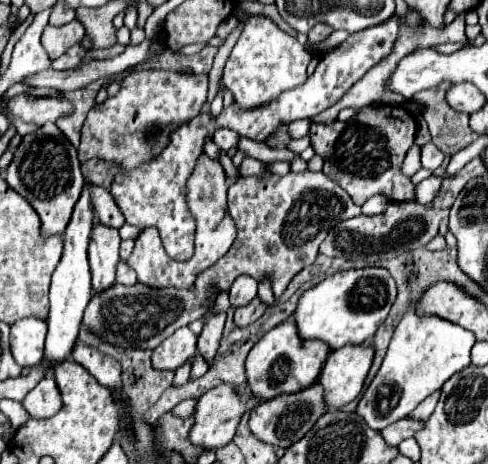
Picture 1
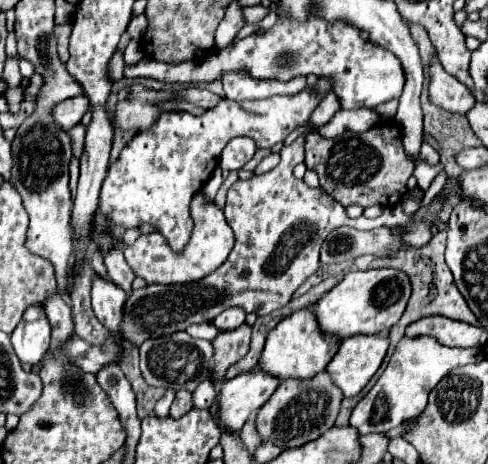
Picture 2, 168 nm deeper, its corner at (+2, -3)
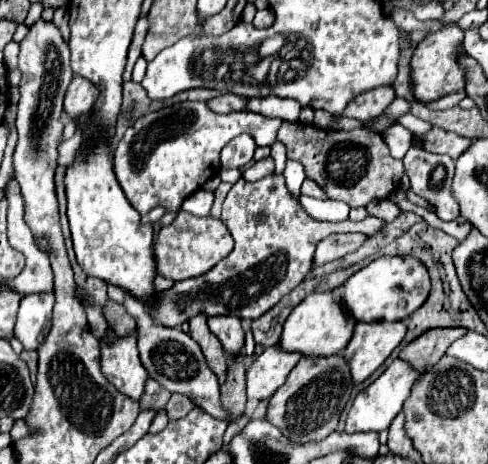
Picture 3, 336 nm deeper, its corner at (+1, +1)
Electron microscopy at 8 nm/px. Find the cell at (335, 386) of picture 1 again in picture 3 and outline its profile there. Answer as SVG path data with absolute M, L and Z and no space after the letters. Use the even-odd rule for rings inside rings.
M357 322L353 338L343 350L353 384L361 384L365 378L369 378L401 344L405 332L405 322Z

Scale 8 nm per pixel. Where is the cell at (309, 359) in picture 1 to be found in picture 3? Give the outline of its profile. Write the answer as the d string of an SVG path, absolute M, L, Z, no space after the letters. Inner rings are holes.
M315 292L299 302L287 316L277 346L285 352L299 352L301 356L331 356L343 352L353 336L353 328L355 320L351 320L351 316L345 312L337 292Z

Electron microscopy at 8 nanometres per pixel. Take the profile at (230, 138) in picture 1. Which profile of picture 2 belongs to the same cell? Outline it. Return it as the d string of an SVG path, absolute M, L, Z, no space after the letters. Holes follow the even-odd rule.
M234 138L220 156L220 168L222 170L240 170L256 152L256 144L250 138Z

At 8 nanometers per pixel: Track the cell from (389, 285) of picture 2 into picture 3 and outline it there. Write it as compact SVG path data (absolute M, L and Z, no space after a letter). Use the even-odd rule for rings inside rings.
M383 256L355 272L345 280L341 290L341 302L345 310L357 322L395 322L405 320L411 312L415 312L429 296L429 274L425 266L411 256Z

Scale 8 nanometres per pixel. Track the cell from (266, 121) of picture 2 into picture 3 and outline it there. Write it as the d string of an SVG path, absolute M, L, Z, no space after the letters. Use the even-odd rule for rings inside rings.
M177 102L173 106L167 106L167 108L161 108L157 112L137 118L137 122L133 122L133 126L127 128L123 140L115 144L113 154L111 154L113 156L113 172L117 176L121 190L125 192L125 198L141 216L157 206L165 208L165 212L179 212L183 200L189 194L193 194L209 178L219 174L219 170L221 170L219 152L225 144L229 144L229 140L247 132L253 136L257 146L271 146L277 140L277 132L281 128L281 124L283 124L283 120L279 120L279 118L263 116L263 114L251 112L251 110L215 114L213 110L207 108L205 102Z

